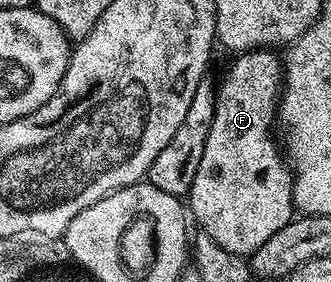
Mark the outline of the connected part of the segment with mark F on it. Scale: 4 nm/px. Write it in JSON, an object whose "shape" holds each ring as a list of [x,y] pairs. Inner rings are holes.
{"shape":[[[258,49],[255,51],[240,52],[240,54],[238,54],[236,56],[236,58],[234,58],[237,60],[235,60],[234,63],[231,64],[230,67],[226,69],[225,76],[222,77],[221,83],[220,83],[220,79],[219,79],[219,82],[216,84],[217,96],[215,97],[215,121],[211,121],[211,133],[207,133],[207,146],[205,148],[203,148],[203,157],[199,161],[199,169],[195,173],[195,181],[191,185],[191,189],[189,190],[189,194],[187,196],[187,211],[188,211],[188,214],[191,216],[192,222],[194,219],[194,221],[197,222],[199,226],[201,226],[198,228],[200,228],[200,230],[207,237],[211,237],[211,241],[217,242],[218,245],[223,245],[223,249],[227,249],[227,253],[231,256],[234,256],[234,257],[240,257],[240,255],[244,255],[244,257],[251,256],[253,254],[253,252],[255,252],[257,249],[259,249],[259,247],[261,245],[263,245],[263,243],[265,241],[270,240],[270,238],[272,236],[274,236],[274,234],[276,232],[278,232],[279,229],[282,229],[283,226],[290,223],[290,220],[293,219],[294,215],[295,215],[295,208],[293,206],[293,200],[291,198],[291,191],[290,191],[290,188],[288,186],[286,186],[286,185],[292,184],[293,172],[292,172],[292,170],[291,170],[291,168],[287,162],[286,156],[283,154],[282,148],[279,146],[278,140],[277,140],[277,143],[275,140],[273,140],[272,127],[273,127],[273,123],[274,123],[274,127],[275,127],[275,120],[278,118],[277,105],[279,102],[279,96],[280,96],[281,89],[283,86],[283,63],[282,63],[282,60],[279,58],[279,55],[278,55],[278,59],[277,59],[277,55],[276,55],[277,53],[278,52],[276,50],[273,50],[273,49]]]}

